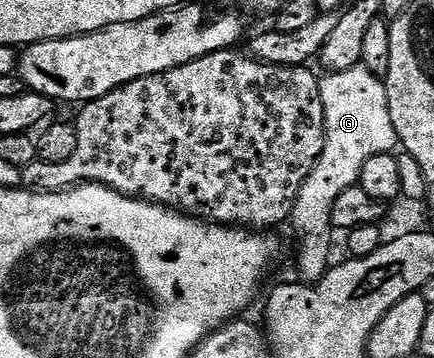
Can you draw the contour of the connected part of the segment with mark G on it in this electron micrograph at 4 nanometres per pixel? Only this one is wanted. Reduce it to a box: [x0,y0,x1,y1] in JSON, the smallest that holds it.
[290,64,398,286]

